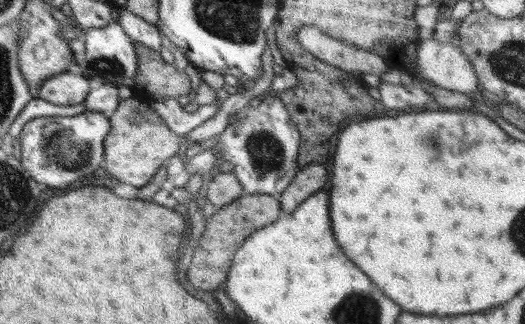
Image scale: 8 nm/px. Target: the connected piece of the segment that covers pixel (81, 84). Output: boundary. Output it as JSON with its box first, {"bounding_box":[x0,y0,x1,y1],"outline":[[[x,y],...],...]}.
{"bounding_box":[38,72,91,105],"outline":[[[64,72],[48,78],[41,87],[38,98],[59,105],[80,104],[91,92],[91,83],[84,75]]]}

